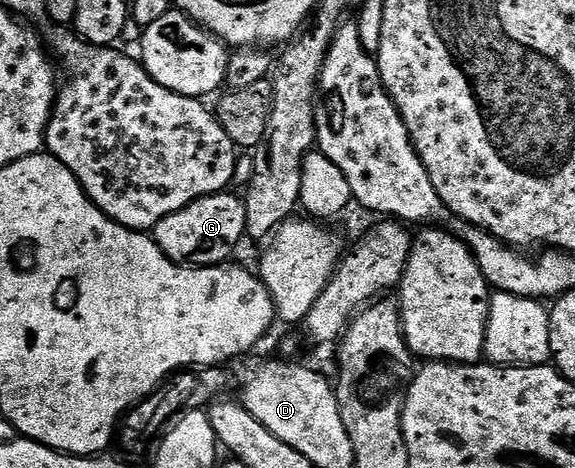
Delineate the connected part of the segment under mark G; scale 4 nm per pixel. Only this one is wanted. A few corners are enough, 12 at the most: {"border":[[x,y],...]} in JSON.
{"border":[[213,193],[160,219],[154,242],[178,265],[229,262],[246,203]]}

